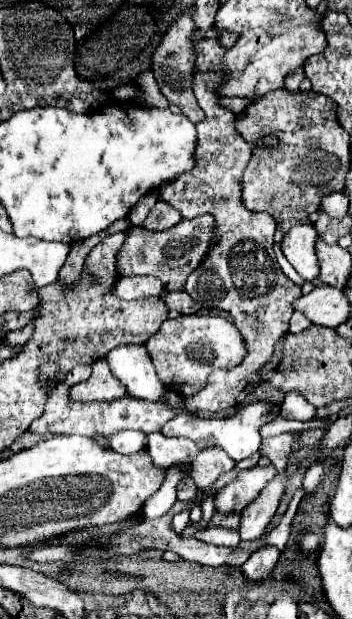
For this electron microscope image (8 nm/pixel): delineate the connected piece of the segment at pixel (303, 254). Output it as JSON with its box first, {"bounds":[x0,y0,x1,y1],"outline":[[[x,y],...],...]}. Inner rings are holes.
{"bounds":[282,225,320,281],"outline":[[[294,225],[284,235],[284,241],[282,241],[282,251],[286,259],[304,281],[314,281],[320,271],[320,265],[314,253],[316,239],[318,239],[318,233],[312,225]]]}

